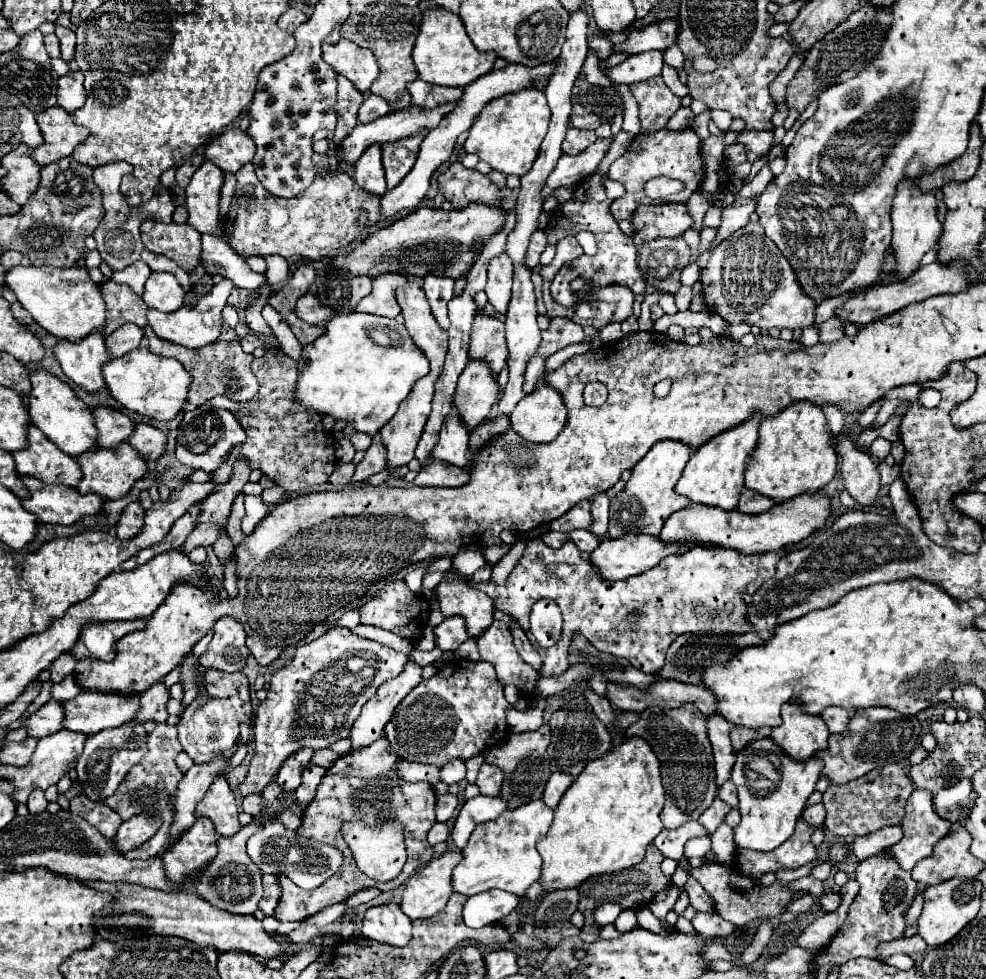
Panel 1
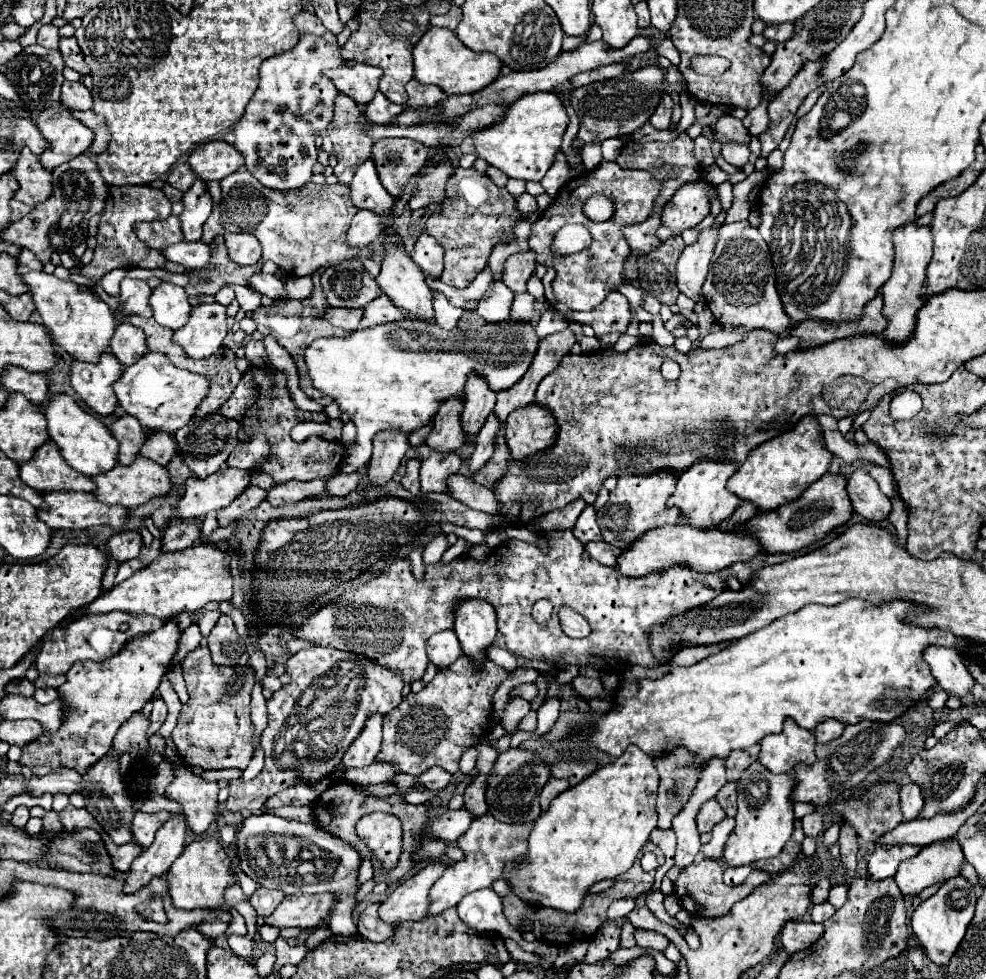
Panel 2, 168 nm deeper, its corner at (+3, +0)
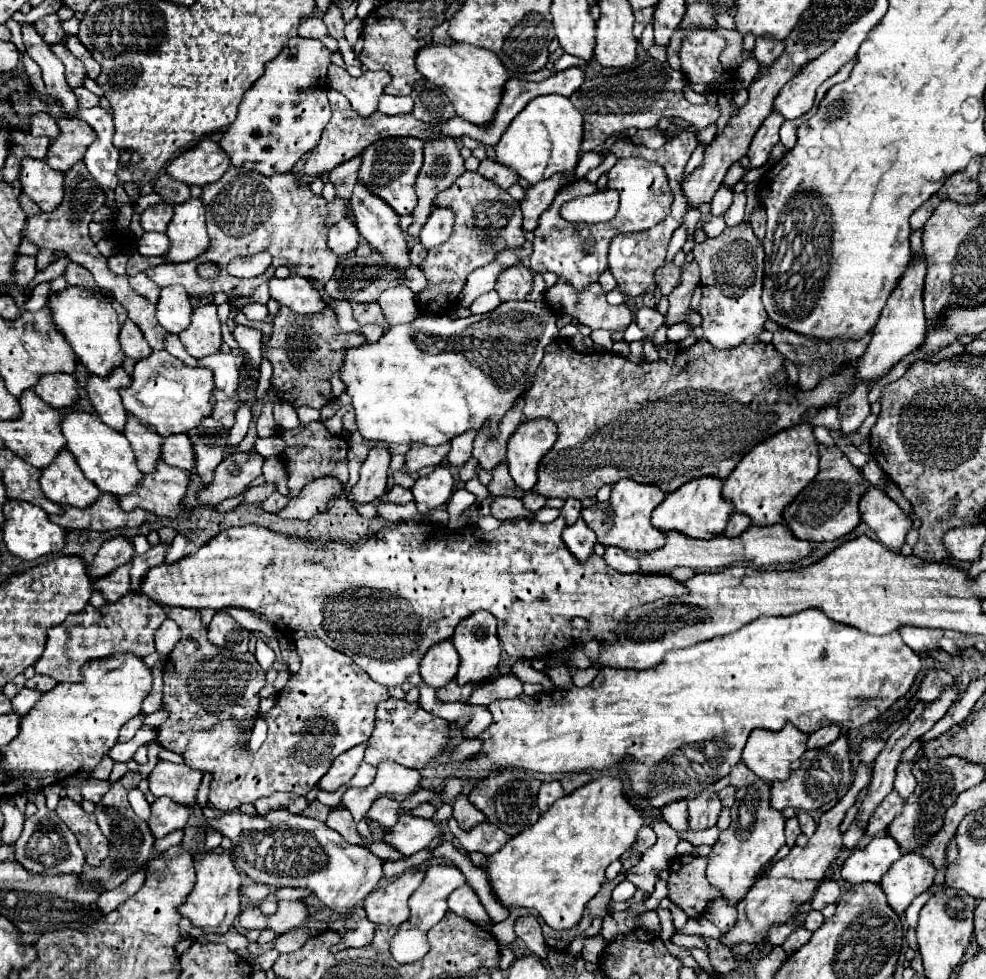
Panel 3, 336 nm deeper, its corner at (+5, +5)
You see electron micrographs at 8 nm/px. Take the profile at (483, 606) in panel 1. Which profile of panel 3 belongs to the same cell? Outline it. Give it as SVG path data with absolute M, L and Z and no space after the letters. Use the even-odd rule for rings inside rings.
M478 611L478 613L472 613L470 617L466 617L466 621L462 621L456 627L452 643L460 655L460 667L458 667L458 675L456 675L456 681L460 685L470 683L470 681L484 681L486 677L490 677L496 671L496 667L500 663L502 647L500 647L498 635L496 635L496 621L494 621L492 613Z

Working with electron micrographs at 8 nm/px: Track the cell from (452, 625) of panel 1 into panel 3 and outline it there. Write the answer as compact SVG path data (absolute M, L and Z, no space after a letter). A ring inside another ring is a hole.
M440 641L438 645L432 645L422 663L420 663L420 675L422 681L434 689L446 685L458 671L458 653L452 645L452 641Z

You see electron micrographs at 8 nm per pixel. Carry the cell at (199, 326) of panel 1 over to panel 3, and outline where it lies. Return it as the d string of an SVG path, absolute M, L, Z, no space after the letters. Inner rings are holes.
M206 303L196 307L192 313L190 327L184 329L178 337L184 349L196 359L218 353L222 347L222 331L216 313L216 303Z

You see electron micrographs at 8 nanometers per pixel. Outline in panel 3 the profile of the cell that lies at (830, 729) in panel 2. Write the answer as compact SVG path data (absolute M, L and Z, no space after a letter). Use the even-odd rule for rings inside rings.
M838 725L822 727L822 729L818 729L816 733L810 733L810 737L808 737L808 749L824 747L824 745L828 745L830 741L834 741L834 737L838 737L838 735L840 735Z

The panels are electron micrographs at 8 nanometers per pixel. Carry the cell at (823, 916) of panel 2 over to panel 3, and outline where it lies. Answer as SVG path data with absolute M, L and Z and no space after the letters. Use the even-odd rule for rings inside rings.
M810 909L810 911L806 913L806 921L804 921L804 927L806 927L806 929L816 931L816 929L818 929L822 923L824 923L824 915L822 915L820 911Z

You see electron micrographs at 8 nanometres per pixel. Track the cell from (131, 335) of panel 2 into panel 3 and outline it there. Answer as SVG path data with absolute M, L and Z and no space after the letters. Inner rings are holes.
M130 319L120 329L120 345L122 345L124 355L134 361L140 361L152 353L148 341L142 337L142 331Z

